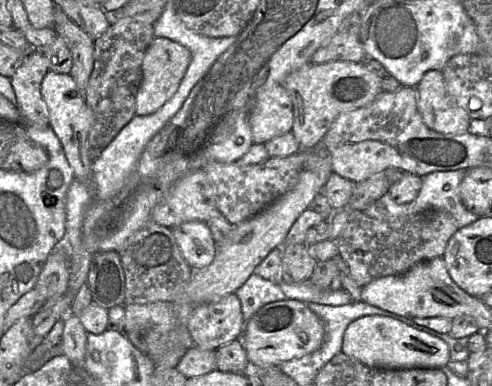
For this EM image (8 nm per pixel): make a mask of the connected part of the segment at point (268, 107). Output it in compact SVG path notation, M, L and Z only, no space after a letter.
M265 83L258 88L252 99L249 124L254 144L265 144L292 131L292 101L282 84Z

